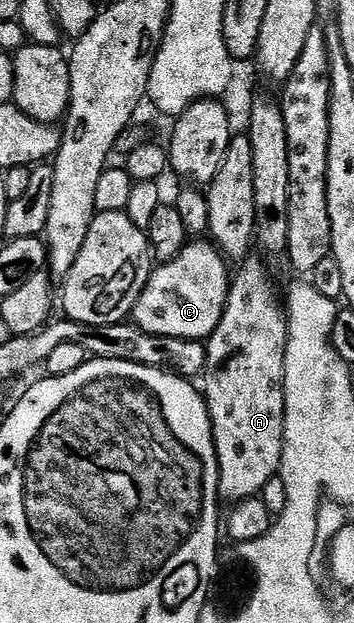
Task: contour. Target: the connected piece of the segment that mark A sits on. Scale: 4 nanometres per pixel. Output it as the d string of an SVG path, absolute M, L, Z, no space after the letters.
M255 258L241 261L242 268L233 277L226 309L220 318L220 326L205 341L206 370L204 399L210 412L214 431L214 449L218 459L218 495L223 501L237 502L255 499L268 486L273 476L279 475L284 450L284 426L286 425L286 403L282 379L286 357L286 313L280 296L274 293L266 268Z

